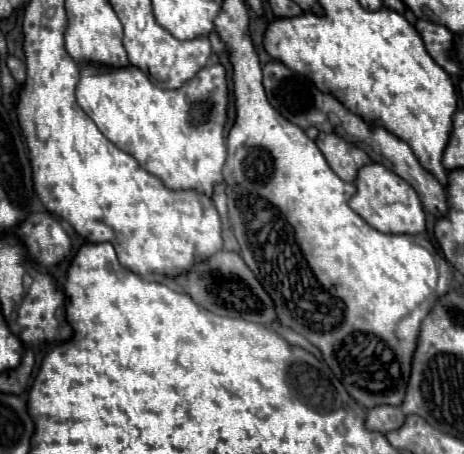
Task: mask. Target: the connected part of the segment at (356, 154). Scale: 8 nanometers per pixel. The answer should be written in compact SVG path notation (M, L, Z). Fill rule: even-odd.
M319 132L317 146L323 152L331 170L345 182L353 182L357 176L357 170L371 162L367 152L363 152L361 148L341 140L337 134Z

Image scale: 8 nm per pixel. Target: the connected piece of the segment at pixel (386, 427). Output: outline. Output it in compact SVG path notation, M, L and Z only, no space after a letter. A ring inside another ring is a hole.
M375 406L365 414L365 428L385 434L393 428L399 428L403 420L405 420L405 414L401 412L399 406Z

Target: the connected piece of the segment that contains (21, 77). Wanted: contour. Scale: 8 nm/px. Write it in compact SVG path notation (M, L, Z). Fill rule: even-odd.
M9 56L9 58L7 58L7 66L9 66L15 82L17 82L17 84L23 84L23 82L25 82L25 64L23 64L23 60L19 60L19 58L15 58L15 56Z

